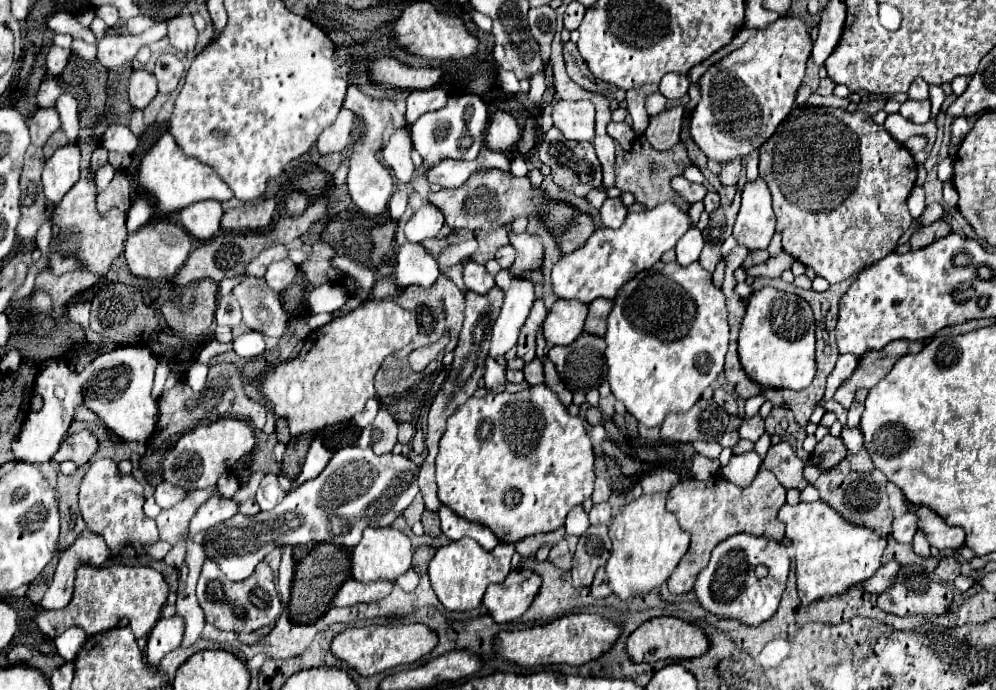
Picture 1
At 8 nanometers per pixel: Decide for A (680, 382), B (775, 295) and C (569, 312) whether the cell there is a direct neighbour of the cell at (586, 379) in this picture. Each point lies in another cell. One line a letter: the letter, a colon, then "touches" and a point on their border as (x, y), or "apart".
A: touches (604, 357)
B: apart
C: touches (569, 344)

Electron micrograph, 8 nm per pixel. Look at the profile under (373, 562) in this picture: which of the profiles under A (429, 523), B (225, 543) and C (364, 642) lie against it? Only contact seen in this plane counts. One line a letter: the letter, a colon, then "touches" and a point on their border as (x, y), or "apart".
A: apart
B: touches (368, 527)
C: apart

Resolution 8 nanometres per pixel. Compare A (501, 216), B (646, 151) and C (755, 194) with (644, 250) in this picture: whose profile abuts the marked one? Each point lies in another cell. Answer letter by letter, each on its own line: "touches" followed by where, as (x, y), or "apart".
A: touches (581, 246)
B: touches (661, 203)
C: apart

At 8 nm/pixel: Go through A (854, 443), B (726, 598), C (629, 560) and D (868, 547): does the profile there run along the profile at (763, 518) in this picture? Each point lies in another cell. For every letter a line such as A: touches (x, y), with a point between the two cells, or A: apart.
A: apart
B: touches (728, 537)
C: touches (683, 531)
D: touches (780, 521)

